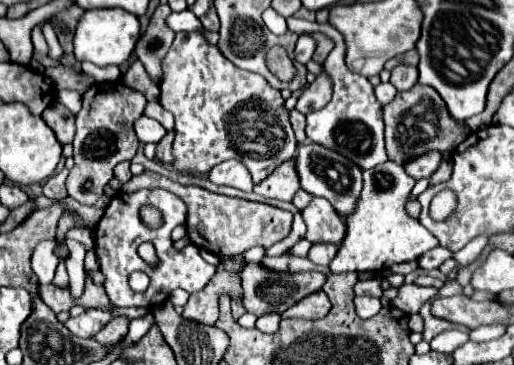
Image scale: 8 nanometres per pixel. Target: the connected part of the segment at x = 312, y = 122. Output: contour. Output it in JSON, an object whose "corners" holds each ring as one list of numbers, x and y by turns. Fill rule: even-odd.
{"corners":[[294,16,288,18,288,28,292,32,318,30,318,32,322,32,328,38,334,40,334,50,328,54,326,62,322,64,324,72,328,74,328,78,332,82,332,100,324,108,314,110,306,116,306,136,308,136,308,140,342,154,344,158,352,160,362,170,384,164,388,158,386,158,386,150,384,150,382,104,376,100,374,86,368,82,368,78,350,72,348,66,344,64,346,46,344,46,342,34,338,30,334,30,334,26,330,26,330,24,308,22,308,20,300,20,300,18,294,18]]}

